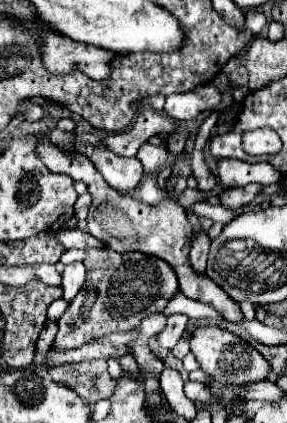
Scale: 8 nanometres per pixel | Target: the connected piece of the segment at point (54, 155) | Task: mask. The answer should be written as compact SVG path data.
M41 136L41 138L43 138L43 142L39 142L39 158L43 158L43 164L55 174L67 174L67 176L77 178L87 184L87 192L91 194L91 210L87 216L87 222L89 222L87 232L89 234L93 234L95 238L105 242L115 252L137 252L139 250L143 254L163 258L175 270L177 280L179 280L179 290L187 298L211 304L229 322L237 322L239 318L243 318L235 300L227 298L227 294L223 294L223 290L219 290L219 286L215 286L215 282L211 282L211 278L207 278L205 274L199 276L193 272L193 268L187 260L193 230L187 220L187 212L179 202L163 200L157 206L149 206L149 204L143 204L123 192L117 192L111 186L107 186L105 178L99 174L99 170L95 170L93 162L89 158L85 158L83 154L79 154L75 150L73 152L59 150L49 140L49 136Z

